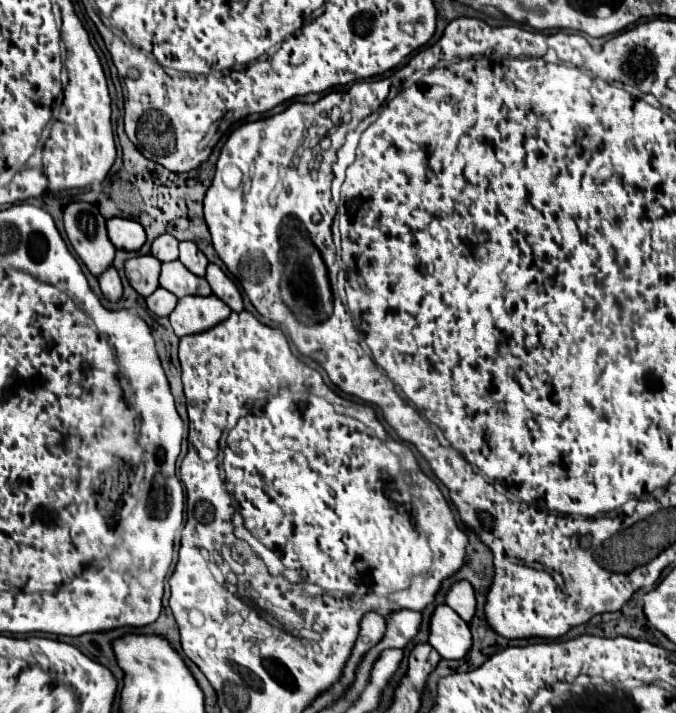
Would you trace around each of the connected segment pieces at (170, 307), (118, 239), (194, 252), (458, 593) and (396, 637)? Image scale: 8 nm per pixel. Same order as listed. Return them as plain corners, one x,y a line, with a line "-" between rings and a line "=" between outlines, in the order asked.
160,287
160,289
156,289
156,291
146,299
146,303
148,303
148,309
150,309
152,313
156,313
156,315
160,315
160,317
168,317
168,315
174,311
174,307
176,307
178,297
=
112,217
108,219
108,237
118,249
138,251
146,243
144,227
134,219
=
182,241
180,243
180,261
196,275
204,275
206,271
206,265
208,265
208,259
206,255
196,247
196,243
192,241
=
458,581
450,593
446,595
446,603
466,621
470,623
476,615
476,593
468,581
=
398,611
396,615
390,615
386,619
386,635
382,639
382,643
378,643
374,647
374,651
380,655
380,651
386,649
404,649
420,631
420,623
422,623
422,615
416,611

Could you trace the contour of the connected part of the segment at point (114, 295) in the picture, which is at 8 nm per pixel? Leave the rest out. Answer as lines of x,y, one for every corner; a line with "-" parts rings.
110,267
102,277
98,277
100,281
100,289
102,289
102,295
112,301
112,303
118,303
124,295
124,289
122,289
122,281
118,277
118,271
114,267

